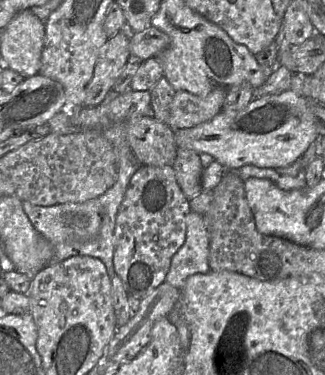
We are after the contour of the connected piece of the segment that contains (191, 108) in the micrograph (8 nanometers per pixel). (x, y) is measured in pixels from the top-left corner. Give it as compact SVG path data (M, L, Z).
M215 87L205 96L186 91L175 92L166 124L176 131L210 121L221 112L227 90L224 87Z

